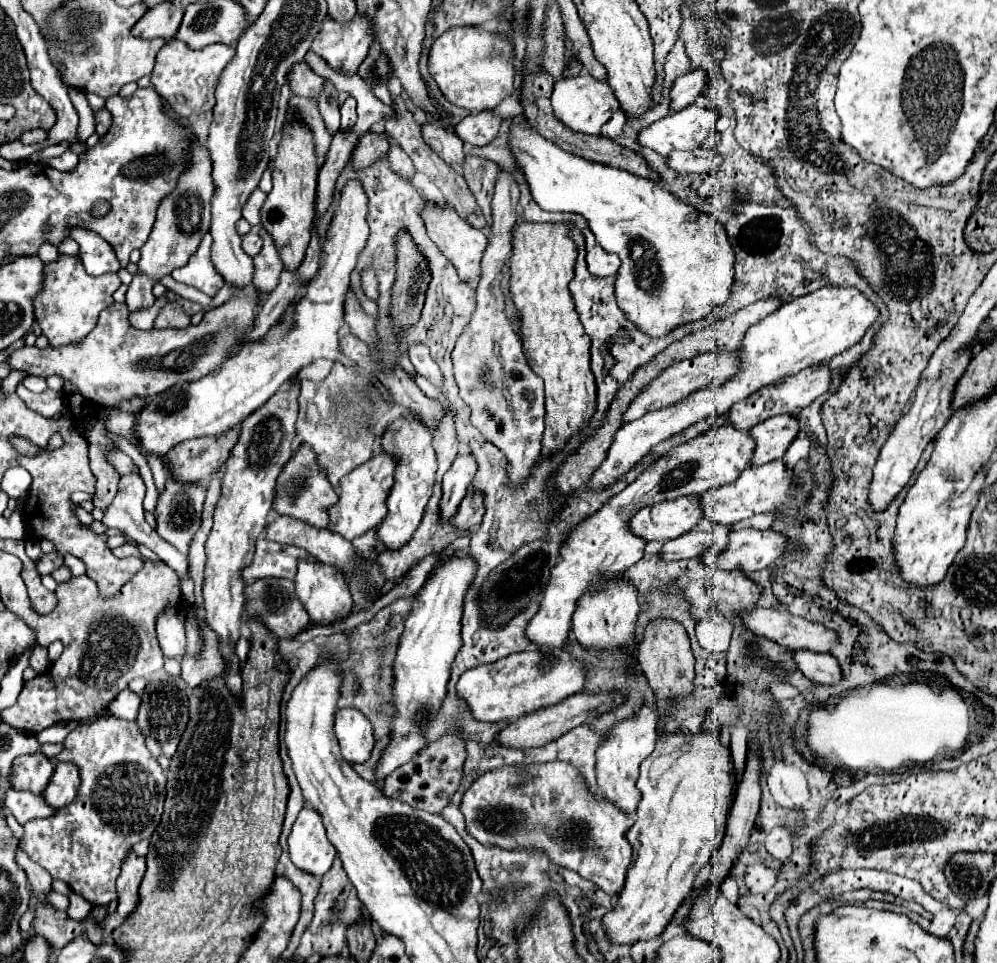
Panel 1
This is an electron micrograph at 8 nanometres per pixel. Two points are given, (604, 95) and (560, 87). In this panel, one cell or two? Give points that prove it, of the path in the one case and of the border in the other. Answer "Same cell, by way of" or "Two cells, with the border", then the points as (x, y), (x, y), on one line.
Same cell, by way of (582, 93)

